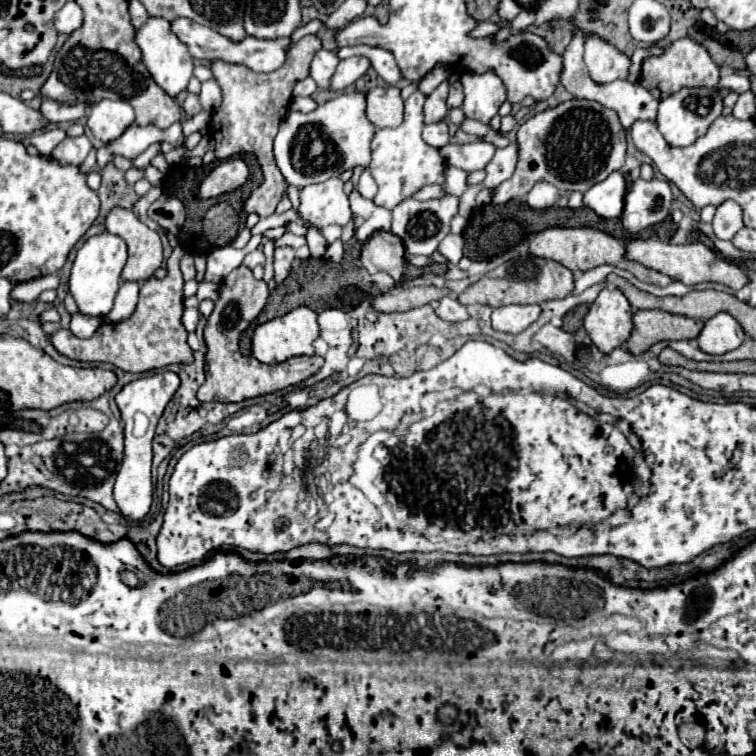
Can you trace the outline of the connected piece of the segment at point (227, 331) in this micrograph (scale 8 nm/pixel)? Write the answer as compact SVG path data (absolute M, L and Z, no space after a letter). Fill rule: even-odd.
M247 266L235 268L219 288L219 300L215 302L213 314L207 318L205 324L205 344L207 344L207 356L205 356L205 384L199 388L197 396L201 402L219 400L219 402L243 402L247 398L263 396L269 392L283 390L287 386L299 384L313 376L321 366L321 356L295 356L281 364L261 364L259 360L251 356L243 356L239 352L239 336L241 332L259 316L259 312L265 308L269 298L267 284L263 280L255 280L251 270Z

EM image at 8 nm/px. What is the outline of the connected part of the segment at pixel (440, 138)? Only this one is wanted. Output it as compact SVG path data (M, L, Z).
M441 120L441 122L433 122L433 124L427 124L423 128L423 140L429 144L429 146L435 146L435 148L443 148L449 144L449 128L447 128L447 122Z

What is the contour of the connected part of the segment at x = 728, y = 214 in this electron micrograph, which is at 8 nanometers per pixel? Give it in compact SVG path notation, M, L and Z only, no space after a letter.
M727 200L721 204L715 212L713 218L713 230L715 236L721 240L731 240L739 230L743 228L743 218L741 218L741 208L737 202Z

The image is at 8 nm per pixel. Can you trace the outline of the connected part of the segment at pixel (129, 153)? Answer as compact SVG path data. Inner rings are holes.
M131 124L117 140L111 140L107 144L103 144L97 152L97 166L95 170L101 172L103 166L113 158L113 156L125 156L129 160L135 160L141 152L145 152L153 142L177 142L179 144L183 142L183 136L181 136L181 124L179 126L171 126L167 130L159 130L157 126L153 124L147 124L147 126L137 126L137 124Z

